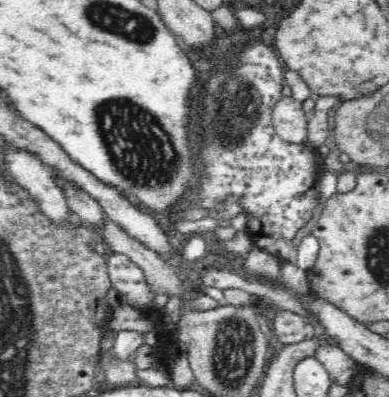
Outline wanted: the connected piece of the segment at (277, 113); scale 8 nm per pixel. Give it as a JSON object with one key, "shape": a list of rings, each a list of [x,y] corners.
{"shape":[[[280,96],[272,108],[271,124],[285,141],[307,140],[307,123],[302,104],[292,97]]]}

